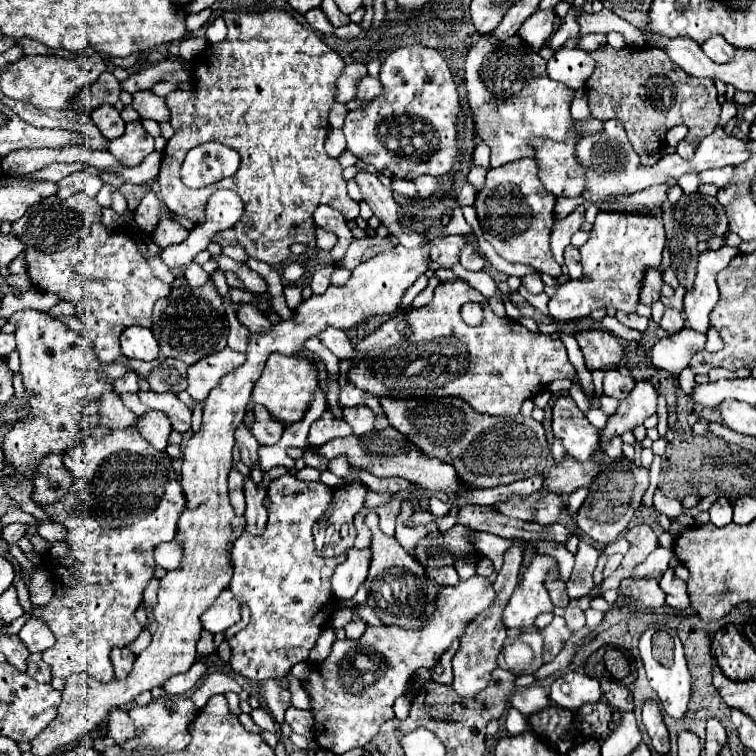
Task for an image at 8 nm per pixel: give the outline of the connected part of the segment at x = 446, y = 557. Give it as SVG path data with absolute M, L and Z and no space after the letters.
M456 523L452 529L438 533L436 537L422 537L412 551L412 557L426 569L446 565L454 567L456 559L478 563L480 553L474 547L474 533L476 531L468 525Z

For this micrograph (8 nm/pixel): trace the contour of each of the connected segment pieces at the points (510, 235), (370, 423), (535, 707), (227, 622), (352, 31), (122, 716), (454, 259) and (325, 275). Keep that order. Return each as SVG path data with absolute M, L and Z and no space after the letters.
M534 159L512 161L500 169L488 169L486 187L476 197L476 213L484 231L484 239L512 263L532 265L536 271L548 273L552 277L560 275L560 265L550 253L550 233L554 225L554 203L556 197L544 191L538 179L538 167Z
M344 407L342 409L342 417L344 421L348 421L354 429L354 435L364 435L368 431L374 429L374 415L372 411L368 411L368 407Z
M532 685L532 687L520 689L520 691L516 691L516 693L512 695L510 705L516 707L522 715L530 717L532 713L550 707L548 689L546 689L546 687L538 687L538 685Z
M224 589L216 597L216 601L204 611L200 621L202 621L204 629L208 629L212 633L226 631L228 627L232 627L234 623L240 621L240 603L228 589Z
M344 25L344 27L338 27L338 29L334 29L334 35L338 37L338 39L356 39L356 37L360 37L360 27L358 25Z
M112 709L108 713L108 735L116 743L122 743L122 741L132 739L134 727L132 727L132 721L128 719L128 715L122 709Z
M448 235L448 237L436 237L432 241L431 260L440 268L451 269L454 263L458 263L460 249L464 247L462 235Z
M322 267L322 269L318 269L318 271L314 273L314 279L312 279L312 283L310 283L314 295L322 295L322 293L328 289L332 271L334 271L334 267Z

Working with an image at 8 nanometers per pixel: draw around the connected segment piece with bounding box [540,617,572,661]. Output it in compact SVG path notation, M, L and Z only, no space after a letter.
M554 617L552 623L544 627L540 633L544 637L544 661L552 661L562 651L568 637L572 635L562 617Z

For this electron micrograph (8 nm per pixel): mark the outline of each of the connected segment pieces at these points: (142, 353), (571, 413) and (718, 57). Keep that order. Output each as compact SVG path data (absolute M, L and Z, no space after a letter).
M128 327L128 331L120 337L122 353L128 359L140 359L140 361L154 361L160 355L160 347L152 335L150 329L144 327Z
M568 395L558 397L552 411L552 429L554 435L562 439L566 453L574 459L590 459L594 447L598 445L598 429L586 419L586 415Z
M714 35L706 43L702 43L702 51L714 61L714 63L730 63L734 59L734 47L720 35Z

